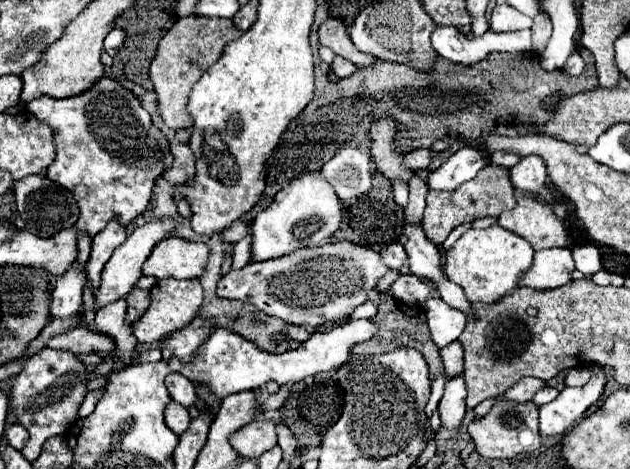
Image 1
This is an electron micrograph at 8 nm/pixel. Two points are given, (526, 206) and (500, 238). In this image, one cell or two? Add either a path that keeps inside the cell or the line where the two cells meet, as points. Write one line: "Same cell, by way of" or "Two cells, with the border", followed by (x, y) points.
Two cells, with the border (498, 224), (529, 241), (531, 247), (536, 252)

